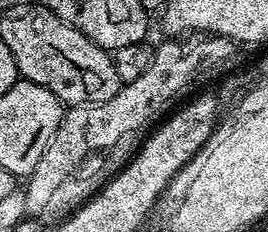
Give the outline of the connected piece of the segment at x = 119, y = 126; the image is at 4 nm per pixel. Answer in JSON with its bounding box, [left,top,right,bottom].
[24,36,225,216]

